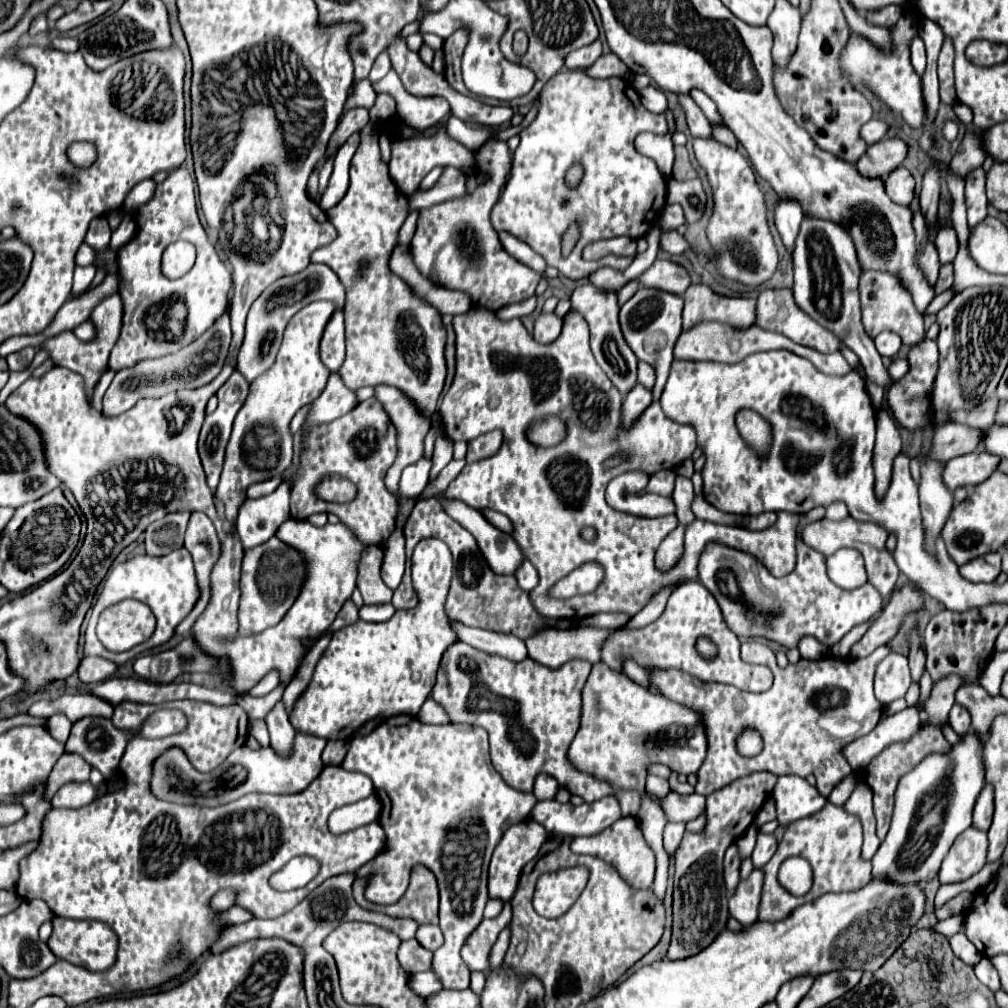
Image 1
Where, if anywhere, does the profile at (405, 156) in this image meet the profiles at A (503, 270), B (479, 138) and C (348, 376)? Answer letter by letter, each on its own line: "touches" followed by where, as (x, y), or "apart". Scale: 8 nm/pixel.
A: touches (474, 158)
B: touches (459, 141)
C: touches (394, 182)

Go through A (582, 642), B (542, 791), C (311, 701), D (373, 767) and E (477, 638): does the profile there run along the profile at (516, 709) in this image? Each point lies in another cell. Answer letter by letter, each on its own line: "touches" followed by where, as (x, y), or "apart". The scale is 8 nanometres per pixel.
A: touches (559, 666)
B: touches (546, 774)
C: touches (439, 666)
D: touches (489, 757)
E: touches (491, 654)

